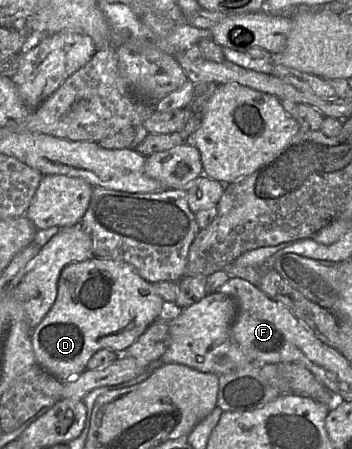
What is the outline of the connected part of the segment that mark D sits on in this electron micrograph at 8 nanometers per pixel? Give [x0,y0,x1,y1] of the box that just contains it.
[32,256,166,381]

